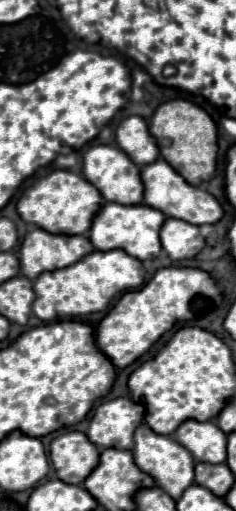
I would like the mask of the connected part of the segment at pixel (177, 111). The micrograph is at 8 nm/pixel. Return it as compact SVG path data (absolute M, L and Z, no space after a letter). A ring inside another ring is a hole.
M170 100L158 106L150 120L150 134L156 138L162 158L180 172L188 184L202 184L212 180L218 156L218 128L206 110L190 100Z

